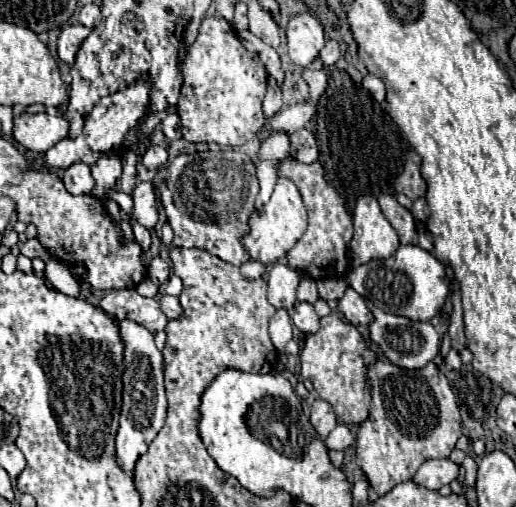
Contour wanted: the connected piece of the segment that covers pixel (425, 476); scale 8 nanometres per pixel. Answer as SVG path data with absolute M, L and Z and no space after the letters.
M431 459L425 461L419 471L415 473L413 481L427 487L427 489L441 489L443 485L449 485L459 475L459 465L451 459Z

